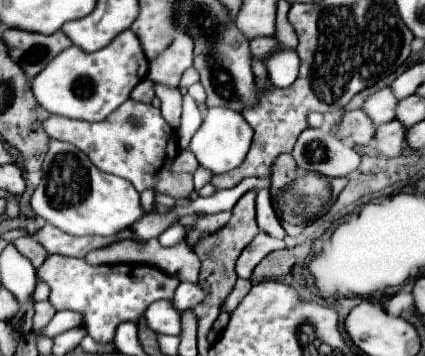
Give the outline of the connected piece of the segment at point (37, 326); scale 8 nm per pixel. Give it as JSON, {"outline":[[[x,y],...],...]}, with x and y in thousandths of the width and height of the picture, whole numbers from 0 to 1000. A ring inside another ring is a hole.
{"outline":[[[94,846],[94,851],[80,851],[80,902],[75,902],[75,930],[94,930],[104,924],[118,896],[127,890],[132,868],[122,862],[122,851],[113,846]]]}

